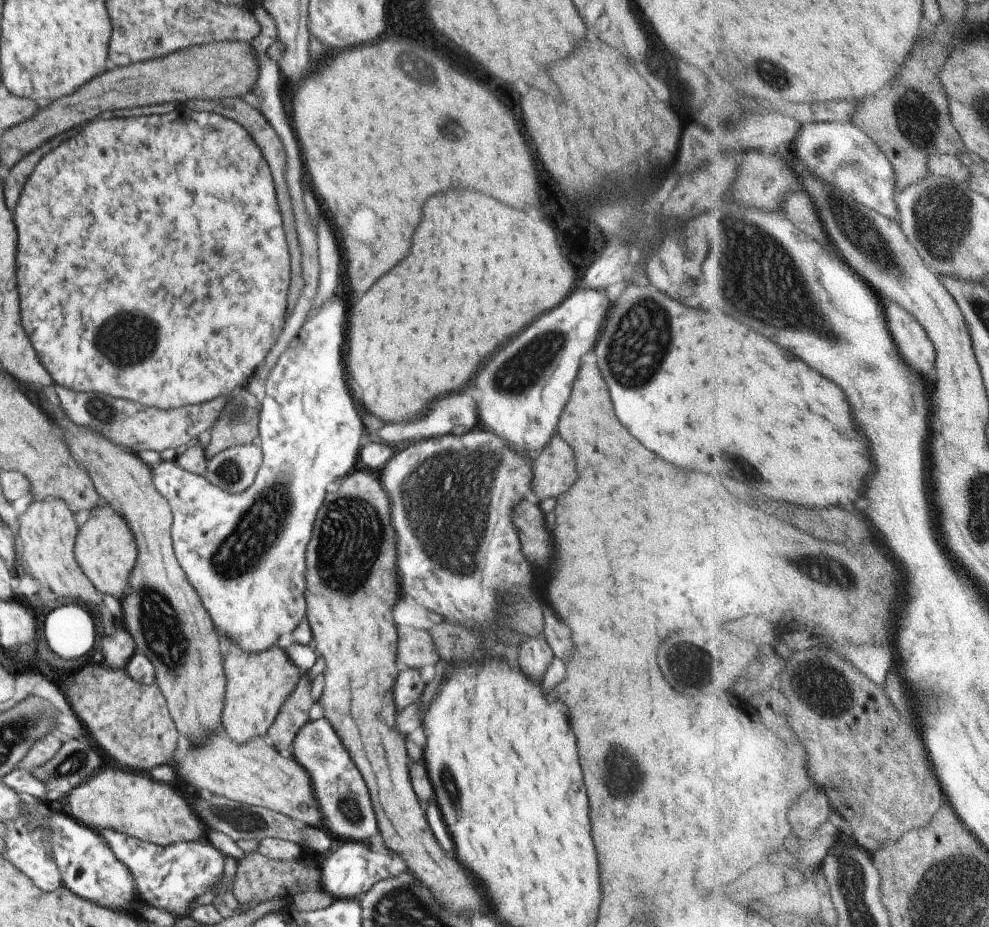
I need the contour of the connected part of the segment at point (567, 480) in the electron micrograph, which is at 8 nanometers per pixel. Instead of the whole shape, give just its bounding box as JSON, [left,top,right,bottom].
[532,434,576,502]

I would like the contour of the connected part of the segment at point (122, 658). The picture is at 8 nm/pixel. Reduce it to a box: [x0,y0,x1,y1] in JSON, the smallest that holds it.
[100,622,137,670]

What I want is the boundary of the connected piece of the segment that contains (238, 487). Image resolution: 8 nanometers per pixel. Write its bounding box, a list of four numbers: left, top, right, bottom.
[206,443,263,494]

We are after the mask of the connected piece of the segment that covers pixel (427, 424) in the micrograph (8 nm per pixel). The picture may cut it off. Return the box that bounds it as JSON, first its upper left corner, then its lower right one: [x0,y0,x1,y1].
[367,388,478,446]

